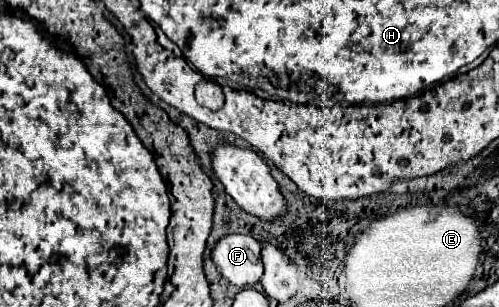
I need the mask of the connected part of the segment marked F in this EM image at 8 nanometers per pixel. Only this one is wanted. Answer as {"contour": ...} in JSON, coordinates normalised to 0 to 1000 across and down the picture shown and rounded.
{"contour":[[[449,765],[425,805],[425,850],[465,928],[493,941],[521,915],[521,792],[505,765]]]}

